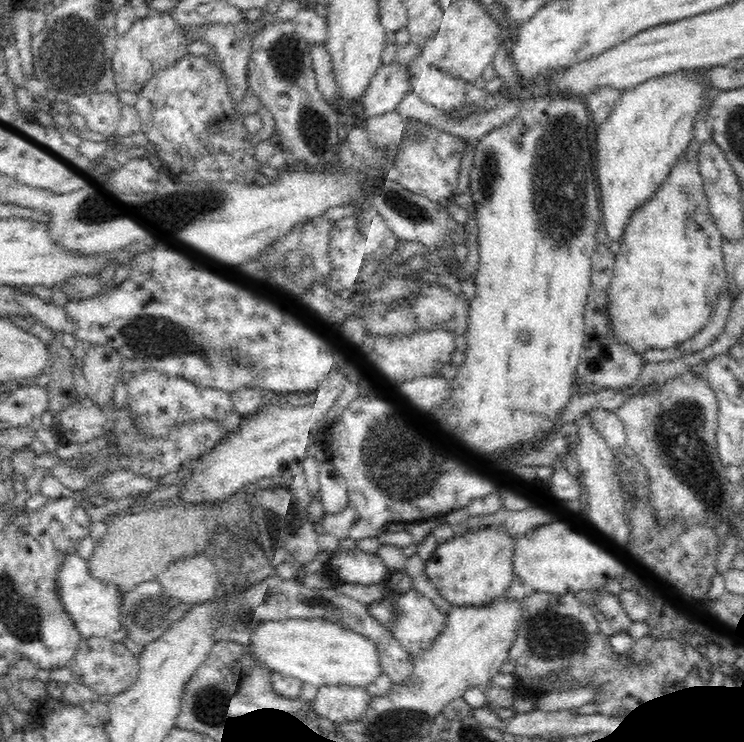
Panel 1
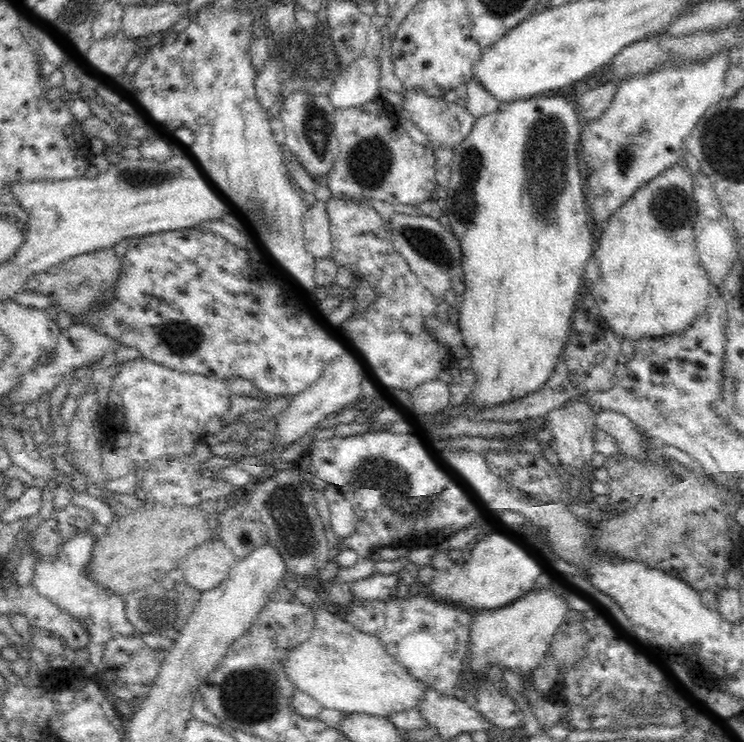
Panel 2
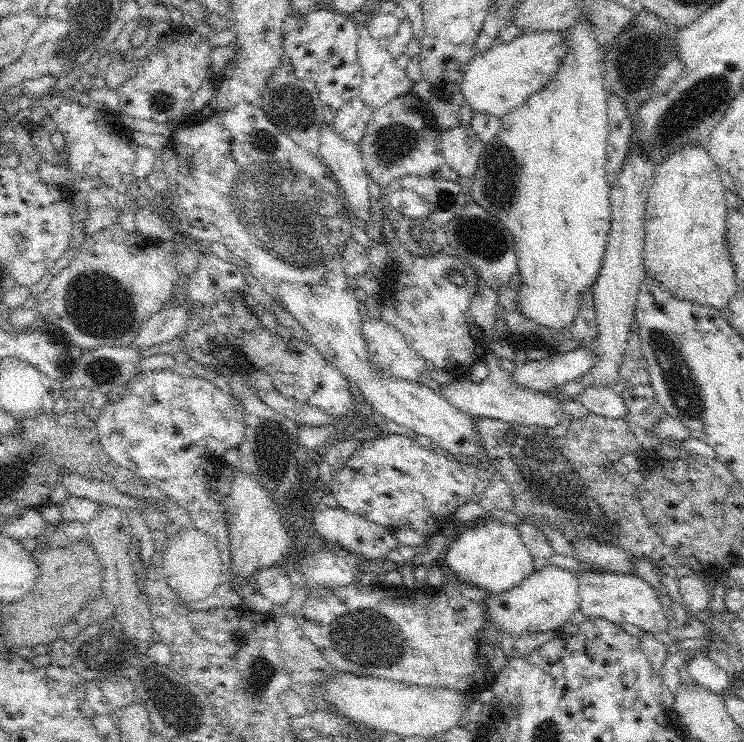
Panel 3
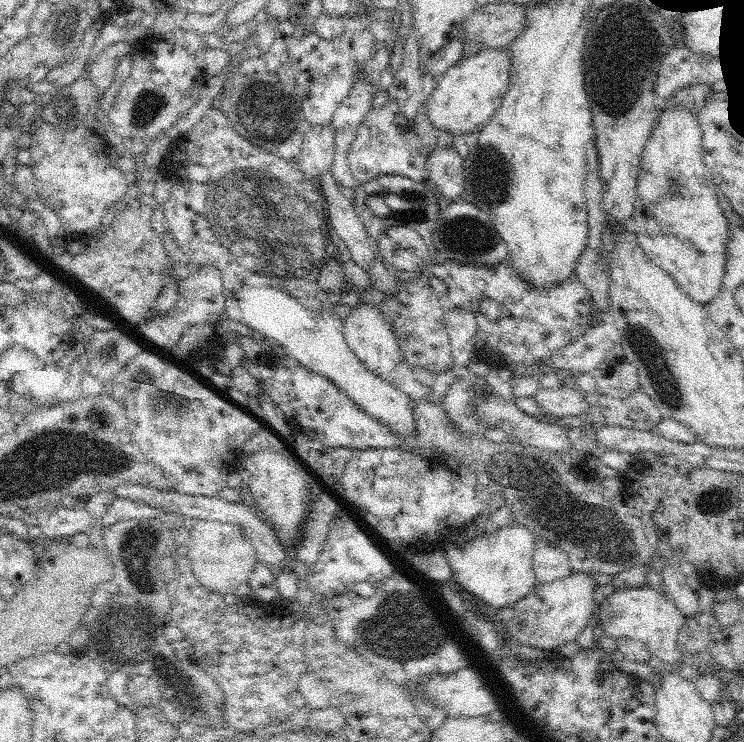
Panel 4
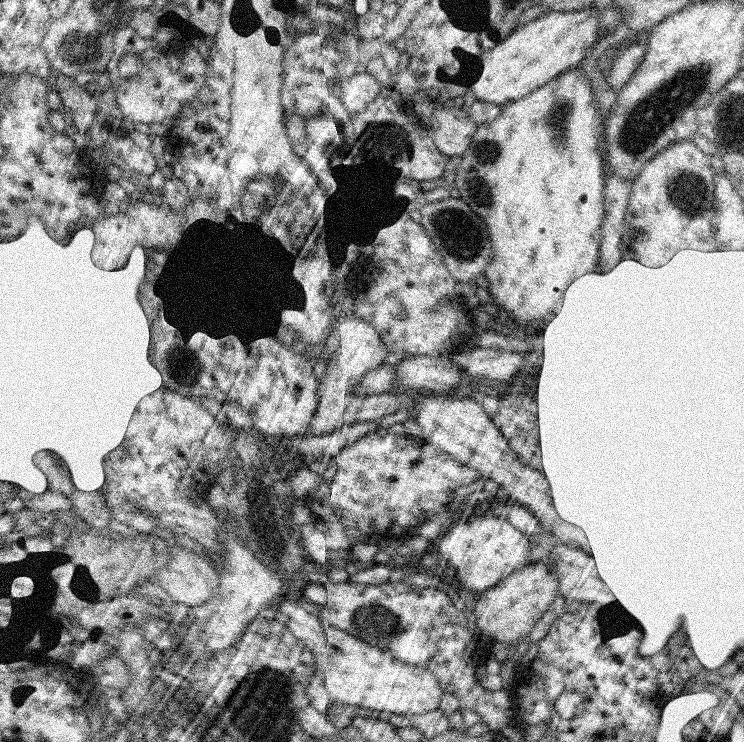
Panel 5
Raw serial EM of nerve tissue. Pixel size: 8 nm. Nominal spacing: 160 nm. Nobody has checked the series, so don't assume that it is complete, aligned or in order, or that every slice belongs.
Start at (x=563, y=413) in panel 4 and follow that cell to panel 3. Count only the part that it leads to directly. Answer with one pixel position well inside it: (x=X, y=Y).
(x=599, y=400)

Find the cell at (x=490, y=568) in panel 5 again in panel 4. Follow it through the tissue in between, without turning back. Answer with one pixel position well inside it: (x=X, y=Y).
(x=498, y=566)

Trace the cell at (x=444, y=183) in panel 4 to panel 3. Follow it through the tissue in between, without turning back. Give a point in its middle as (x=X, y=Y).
(x=462, y=148)

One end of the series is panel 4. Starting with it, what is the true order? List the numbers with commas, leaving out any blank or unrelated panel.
4, 3, 5, 2, 1

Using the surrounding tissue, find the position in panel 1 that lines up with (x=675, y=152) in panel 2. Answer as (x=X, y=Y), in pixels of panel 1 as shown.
(x=693, y=142)

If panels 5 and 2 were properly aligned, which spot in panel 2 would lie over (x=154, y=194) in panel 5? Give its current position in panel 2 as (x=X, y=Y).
(x=137, y=172)

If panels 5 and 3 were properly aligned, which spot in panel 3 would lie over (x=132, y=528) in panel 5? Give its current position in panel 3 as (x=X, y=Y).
(x=140, y=517)

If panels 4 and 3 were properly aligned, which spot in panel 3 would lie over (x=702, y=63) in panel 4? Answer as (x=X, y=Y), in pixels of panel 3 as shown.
(x=719, y=62)

